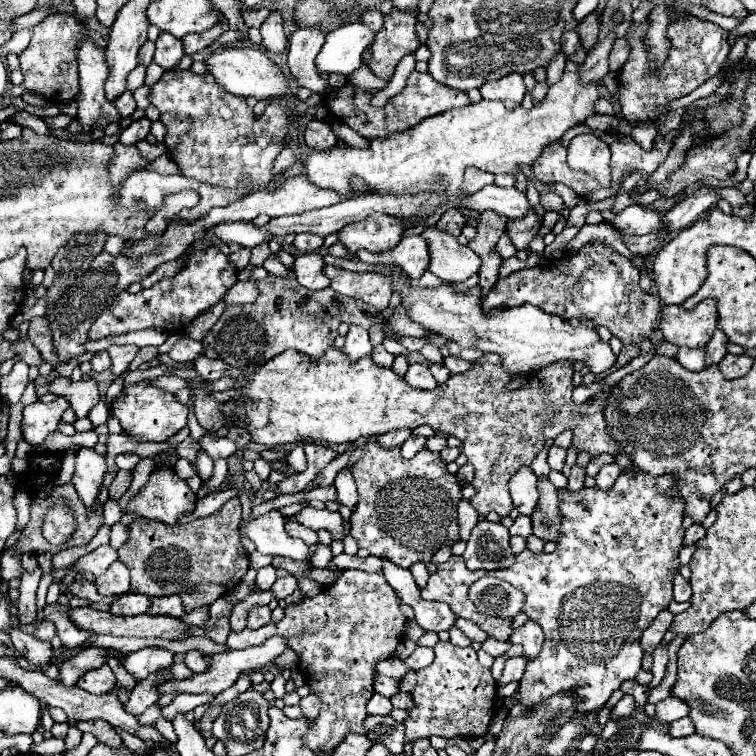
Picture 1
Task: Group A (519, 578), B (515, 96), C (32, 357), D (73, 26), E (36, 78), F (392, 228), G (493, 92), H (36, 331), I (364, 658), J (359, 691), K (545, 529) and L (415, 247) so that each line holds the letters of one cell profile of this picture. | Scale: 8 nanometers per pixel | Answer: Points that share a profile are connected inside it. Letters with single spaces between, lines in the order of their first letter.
A
B G
C
D E
F
H
I J
K
L

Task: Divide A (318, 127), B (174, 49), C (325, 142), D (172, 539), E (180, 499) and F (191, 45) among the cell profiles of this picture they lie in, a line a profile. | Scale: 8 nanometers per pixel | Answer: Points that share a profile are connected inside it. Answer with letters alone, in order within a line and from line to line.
A C
B
D
E
F

